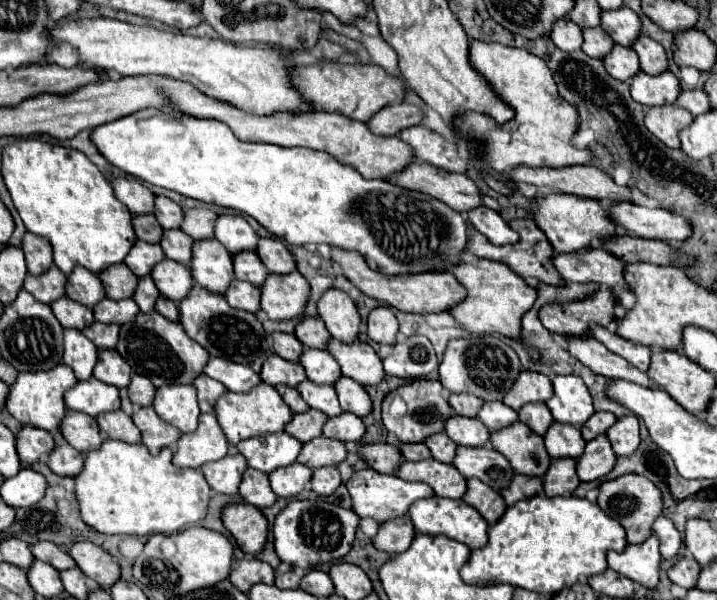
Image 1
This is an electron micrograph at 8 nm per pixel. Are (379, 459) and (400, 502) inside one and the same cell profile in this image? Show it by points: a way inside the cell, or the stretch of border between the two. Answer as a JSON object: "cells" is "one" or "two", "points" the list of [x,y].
{"cells":"two","points":[[367,467],[373,468],[374,470],[376,470],[376,472],[379,472],[380,474],[396,475]]}

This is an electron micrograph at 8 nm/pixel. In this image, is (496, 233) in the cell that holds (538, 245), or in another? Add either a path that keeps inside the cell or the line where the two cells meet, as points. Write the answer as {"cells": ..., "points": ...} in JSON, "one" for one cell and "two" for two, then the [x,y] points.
{"cells":"two","points":[[469,225],[472,225],[478,232],[486,236],[492,244],[498,246],[516,245],[519,242],[519,234],[509,225],[509,222]]}

